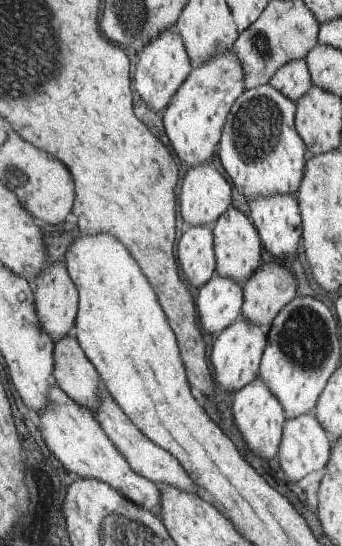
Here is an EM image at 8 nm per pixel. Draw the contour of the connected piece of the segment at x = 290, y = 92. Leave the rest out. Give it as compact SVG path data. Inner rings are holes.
M296 60L280 68L269 81L274 89L281 90L287 98L299 100L312 87L312 74L306 60Z

